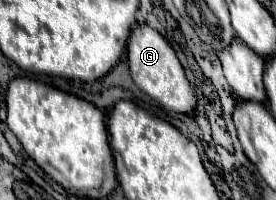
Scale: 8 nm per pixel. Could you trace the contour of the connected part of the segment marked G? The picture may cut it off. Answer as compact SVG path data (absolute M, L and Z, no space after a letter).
M135 24L127 42L127 58L137 88L141 88L149 98L159 102L167 110L179 114L193 114L197 106L197 92L189 84L175 50L167 44L167 40L157 30L153 30L149 24Z

